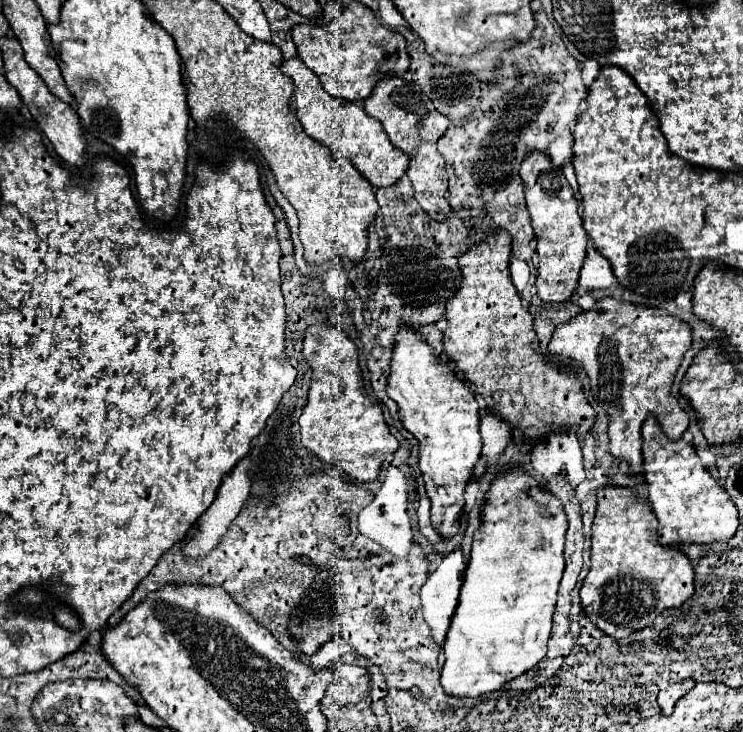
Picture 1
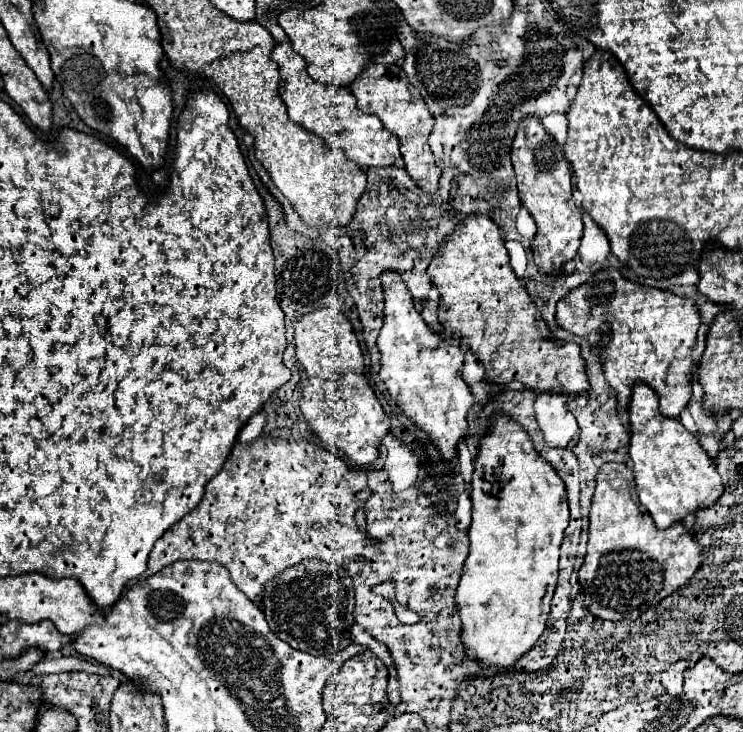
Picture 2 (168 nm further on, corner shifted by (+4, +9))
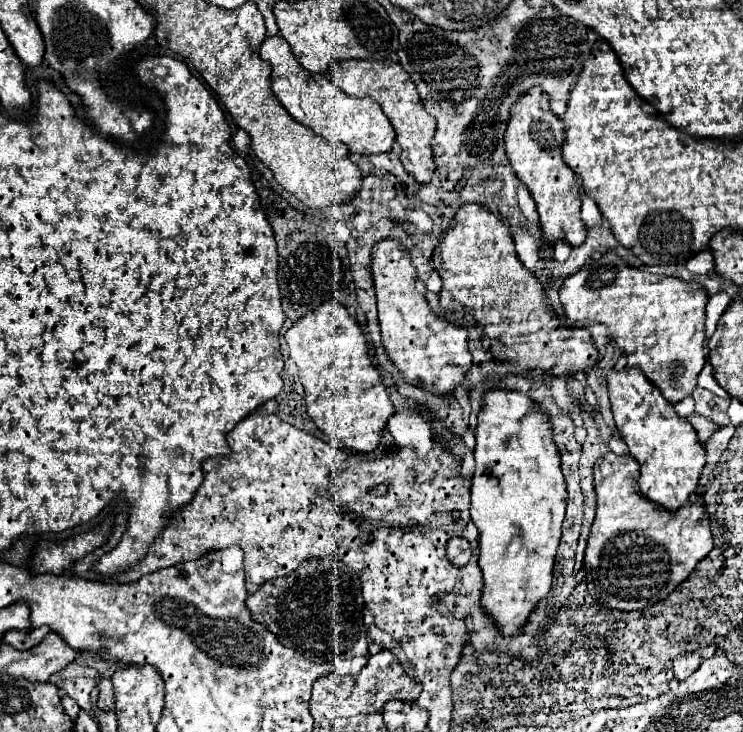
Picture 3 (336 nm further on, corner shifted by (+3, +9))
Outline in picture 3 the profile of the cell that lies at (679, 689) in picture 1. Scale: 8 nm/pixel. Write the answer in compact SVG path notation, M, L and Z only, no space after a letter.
M696 650L696 652L688 652L688 654L682 654L678 658L674 658L674 676L676 680L684 680L688 678L702 662L702 650Z

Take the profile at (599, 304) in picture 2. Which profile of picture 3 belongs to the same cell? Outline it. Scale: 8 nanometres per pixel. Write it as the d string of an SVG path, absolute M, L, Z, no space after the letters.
M608 252L604 258L588 262L564 280L560 302L568 320L604 324L610 330L610 338L628 358L626 368L640 368L668 402L676 404L694 392L698 374L706 362L704 308L708 294L702 286L688 284L674 276L640 272L630 268L614 252Z

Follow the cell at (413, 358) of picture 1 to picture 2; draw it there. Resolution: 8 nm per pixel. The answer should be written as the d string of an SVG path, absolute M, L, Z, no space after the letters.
M383 270L381 284L385 294L385 316L377 338L381 352L379 378L401 410L415 420L421 430L429 432L441 456L451 460L459 440L467 434L467 412L473 406L473 394L461 378L465 354L461 352L459 340L447 340L425 324L399 272Z

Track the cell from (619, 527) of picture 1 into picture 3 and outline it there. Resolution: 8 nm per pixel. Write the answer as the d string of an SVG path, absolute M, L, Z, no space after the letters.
M608 452L594 464L594 486L598 496L598 508L584 556L584 568L586 568L584 580L588 584L590 596L598 604L622 612L644 610L646 606L652 606L670 596L672 590L692 574L696 564L714 546L710 534L710 520L704 504L688 502L676 514L670 514L662 506L656 506L650 500L646 500L638 492L636 482L638 482L638 462L628 454L618 456L614 452Z

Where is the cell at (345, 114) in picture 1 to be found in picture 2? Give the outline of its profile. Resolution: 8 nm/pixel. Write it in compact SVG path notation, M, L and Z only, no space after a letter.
M281 42L273 48L271 60L279 64L279 96L287 106L287 114L293 122L321 136L327 144L341 148L347 158L359 166L391 166L399 154L399 140L385 130L383 122L373 114L365 114L355 106L355 96L347 86L321 84L311 80L305 70L305 60L291 48L289 42Z

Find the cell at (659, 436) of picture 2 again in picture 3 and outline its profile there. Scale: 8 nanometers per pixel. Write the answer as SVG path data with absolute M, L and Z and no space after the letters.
M638 368L612 372L608 376L608 394L620 436L640 464L640 494L650 502L660 504L664 510L676 512L698 488L706 464L706 450L700 444L696 430L688 420L676 416L674 406Z

